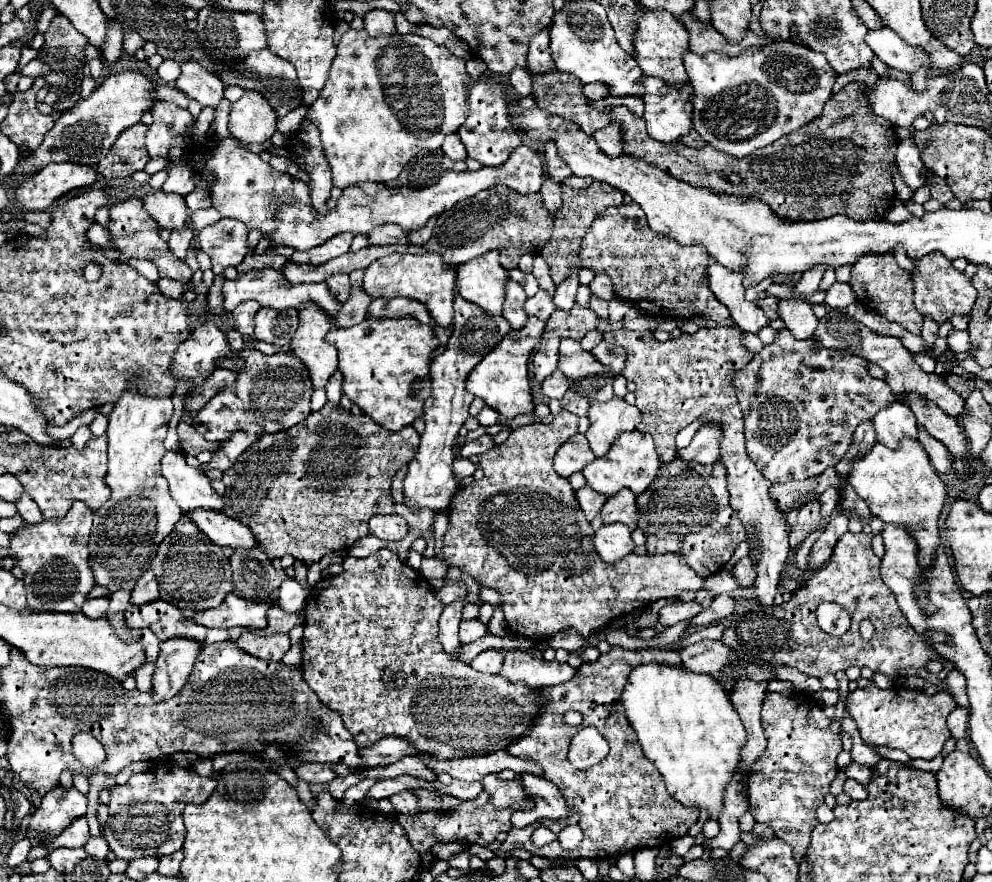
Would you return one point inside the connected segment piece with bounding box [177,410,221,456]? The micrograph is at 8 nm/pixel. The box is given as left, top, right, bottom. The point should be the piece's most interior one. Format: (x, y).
(192, 443)

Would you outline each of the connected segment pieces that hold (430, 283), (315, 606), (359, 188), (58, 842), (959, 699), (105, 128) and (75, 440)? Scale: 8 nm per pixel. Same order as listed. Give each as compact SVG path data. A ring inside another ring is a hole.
M389 254L371 262L365 268L363 288L373 298L413 298L427 306L435 324L449 326L453 320L453 294L455 294L455 268L447 266L439 254Z
M381 548L377 552L373 552L367 558L353 558L347 556L343 560L343 572L339 576L327 576L321 578L313 588L311 594L307 598L307 606L305 606L305 632L301 638L301 648L303 648L303 678L307 680L307 684L311 686L311 690L315 690L317 698L329 706L331 710L337 710L343 718L345 728L353 734L357 746L361 748L369 748L373 746L379 738L383 736L401 736L407 738L419 754L427 752L433 754L437 758L459 758L459 756L469 756L469 754L487 754L487 752L497 752L497 750L505 750L505 746L509 742L513 742L513 738L523 736L523 732L527 730L527 722L535 716L533 712L537 706L537 688L527 688L525 684L511 684L505 678L493 674L481 674L475 672L469 664L449 656L441 644L437 644L437 620L443 612L445 604L441 602L441 598L437 596L437 592L433 590L433 586L411 566L407 566L405 562L399 560L399 556L387 548Z
M231 134L227 138L215 140L215 144L209 146L205 152L195 152L195 158L203 160L201 170L209 170L215 176L209 186L209 194L213 200L213 208L221 216L241 220L247 230L261 230L261 234L265 236L273 234L273 242L269 242L271 246L291 246L295 250L311 250L341 232L351 232L355 236L371 234L373 228L385 224L397 224L405 232L419 230L427 224L429 218L439 216L457 202L475 196L479 190L505 184L521 194L529 194L539 192L543 182L541 156L529 146L519 146L501 166L479 168L477 172L447 172L441 182L421 190L411 190L407 186L391 188L379 182L349 186L341 192L337 206L331 212L319 214L311 206L311 194L305 182L285 172L277 172L275 168L271 168L269 162L263 162L259 154L239 146L237 138Z
M75 818L71 822L71 826L67 826L59 836L55 836L49 844L43 844L41 850L31 850L31 856L28 857L27 861L32 862L33 858L47 858L47 854L55 848L79 848L87 842L89 838L89 824L87 824L87 818Z
M953 669L949 672L949 676L943 680L943 684L937 684L937 688L933 688L931 684L925 688L925 694L935 694L939 690L947 690L951 694L955 694L955 702L969 711L969 700L966 694L966 679L963 672Z
M139 70L109 76L107 82L103 80L91 92L89 98L77 102L71 110L63 112L55 120L55 126L49 130L41 146L33 154L29 154L23 162L19 162L13 174L31 174L47 166L49 162L75 162L95 166L109 152L109 148L125 128L141 122L143 114L149 112L151 106L157 102L155 94L157 94L155 82Z
M81 426L81 432L75 432L69 440L71 440L71 448L75 450L83 450L87 446L87 442L93 438L89 426Z

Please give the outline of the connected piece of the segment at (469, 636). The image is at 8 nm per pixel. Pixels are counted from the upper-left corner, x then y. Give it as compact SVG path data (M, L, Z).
M461 620L461 626L459 626L459 640L463 644L469 644L469 642L475 642L479 638L483 638L487 634L487 626L479 620Z

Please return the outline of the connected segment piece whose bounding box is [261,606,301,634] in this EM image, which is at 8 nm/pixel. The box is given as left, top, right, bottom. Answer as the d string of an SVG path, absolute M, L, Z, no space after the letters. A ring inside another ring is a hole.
M273 606L269 610L269 626L261 630L261 634L271 634L271 632L291 632L295 626L301 624L299 614L287 614L285 610L279 610L279 606Z

